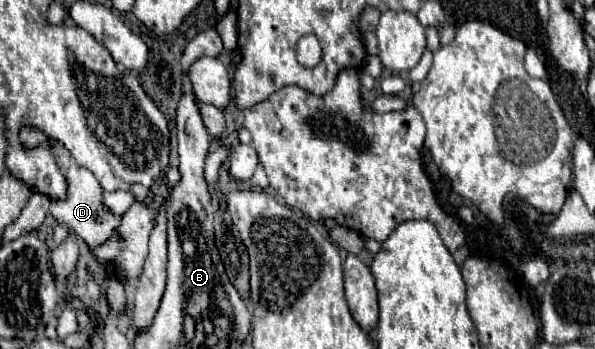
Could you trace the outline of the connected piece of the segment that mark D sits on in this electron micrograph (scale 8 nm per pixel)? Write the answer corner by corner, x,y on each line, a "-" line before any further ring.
69,155
67,163
63,163
63,159
59,159
59,167
61,167
61,173
65,175
67,179
67,197
65,199
55,199
51,201
51,215
61,223
65,225
71,233
75,233
77,237
81,237
89,249
97,249
99,245
107,243
117,227
121,225
121,215
109,211
105,205
103,205
103,187
101,183
97,181
97,177
85,169
85,167
79,167
75,163
75,159

